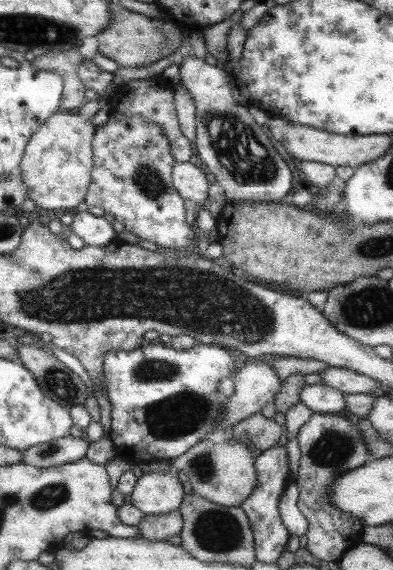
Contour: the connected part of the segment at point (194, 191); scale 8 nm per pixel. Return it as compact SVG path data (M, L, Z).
M190 162L179 163L173 166L172 180L181 198L192 200L197 207L205 205L209 185L200 168Z

